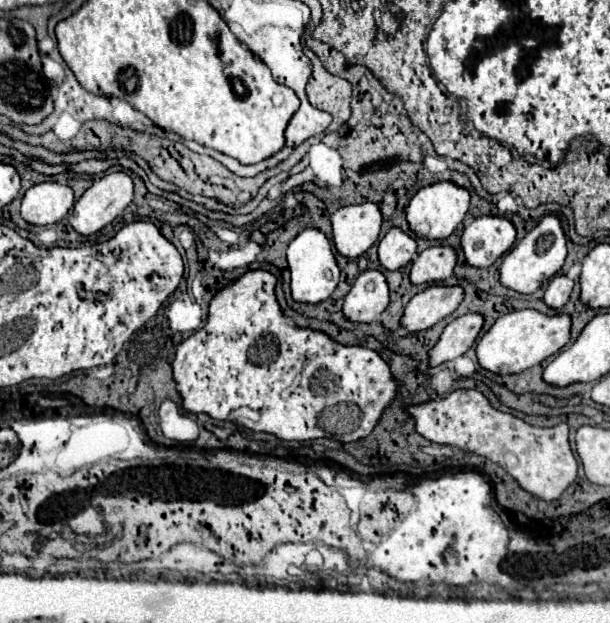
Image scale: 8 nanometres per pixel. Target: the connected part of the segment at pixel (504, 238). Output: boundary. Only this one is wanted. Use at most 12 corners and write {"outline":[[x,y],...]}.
{"outline":[[476,217],[460,237],[466,265],[490,267],[514,243],[504,217]]}

